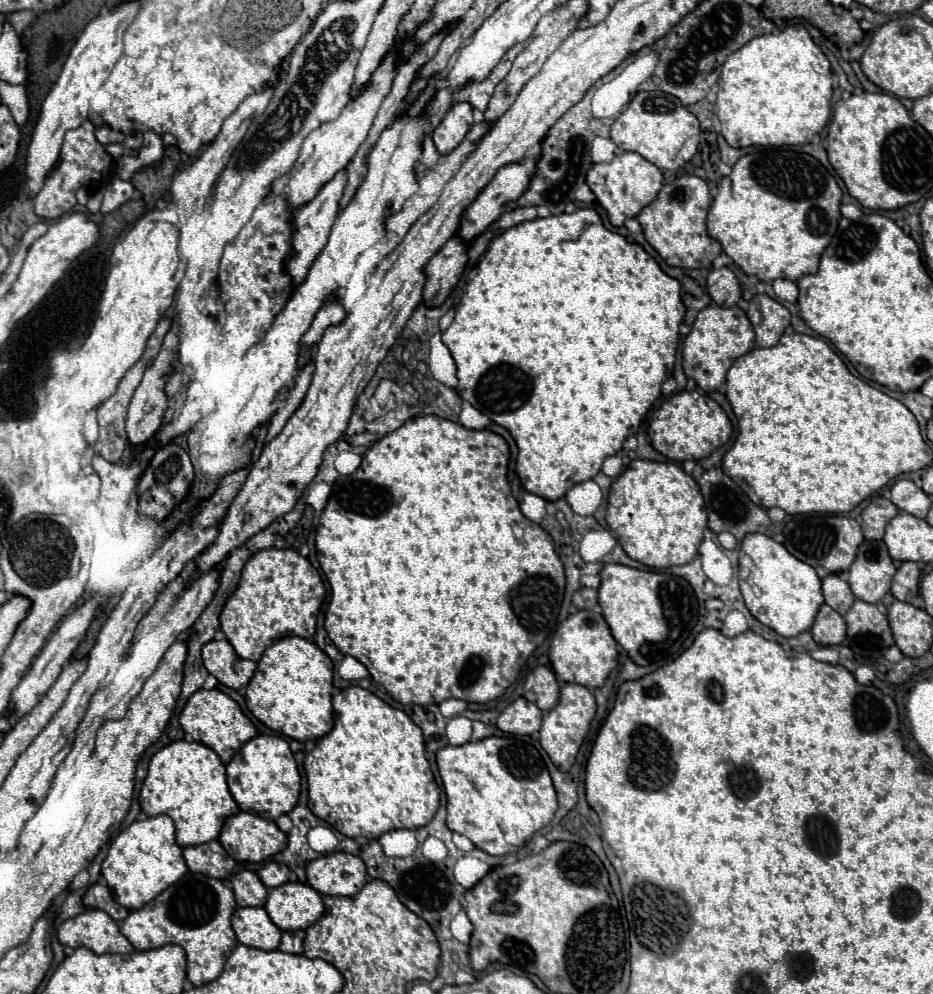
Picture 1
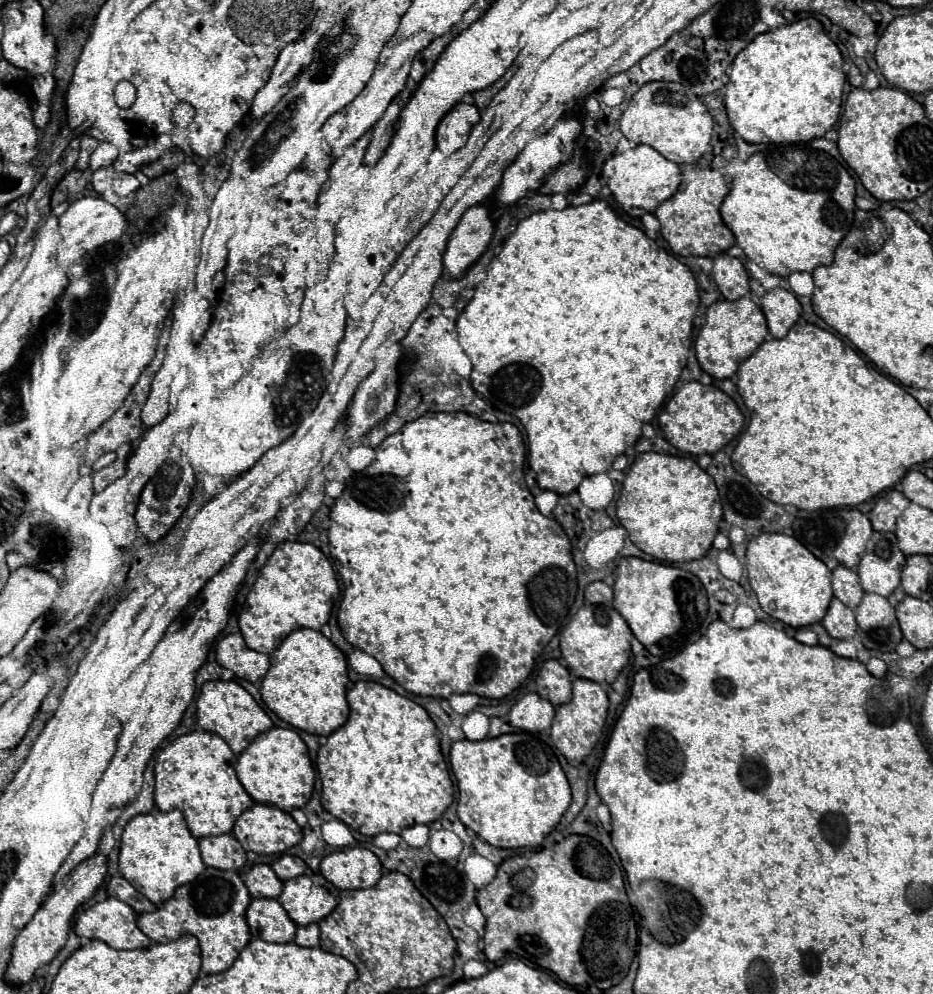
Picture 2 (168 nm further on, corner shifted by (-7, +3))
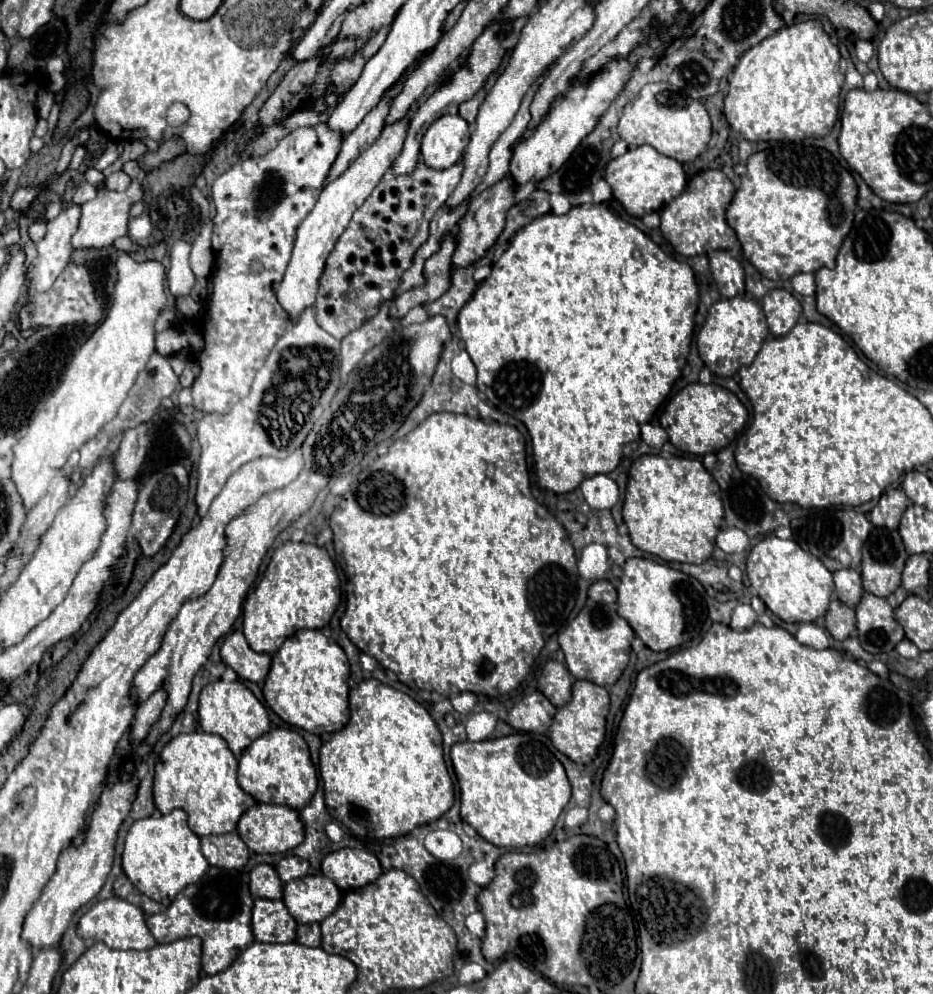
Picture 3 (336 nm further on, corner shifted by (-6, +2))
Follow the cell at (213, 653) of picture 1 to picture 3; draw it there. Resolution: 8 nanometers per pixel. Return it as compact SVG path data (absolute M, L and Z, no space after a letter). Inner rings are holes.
M234 632L234 634L226 636L220 646L220 654L222 654L222 662L226 666L234 668L234 672L242 680L250 680L250 682L264 680L270 670L270 664L272 664L272 656L254 652L248 646L242 632Z

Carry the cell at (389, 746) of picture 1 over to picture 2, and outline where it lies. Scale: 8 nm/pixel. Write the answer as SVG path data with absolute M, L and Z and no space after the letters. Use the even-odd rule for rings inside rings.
M369 680L355 682L345 699L349 705L347 721L328 735L327 745L321 746L315 757L323 809L369 837L381 831L401 833L409 825L431 823L441 817L453 802L454 785L429 713L407 697Z

